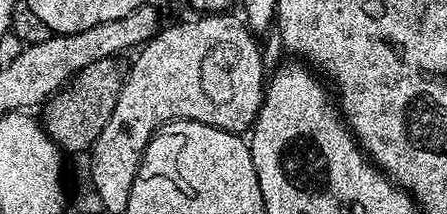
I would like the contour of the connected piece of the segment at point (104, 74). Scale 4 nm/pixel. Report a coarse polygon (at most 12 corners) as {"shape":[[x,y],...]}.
{"shape":[[96,59],[45,102],[40,121],[85,154],[112,119],[126,69]]}

